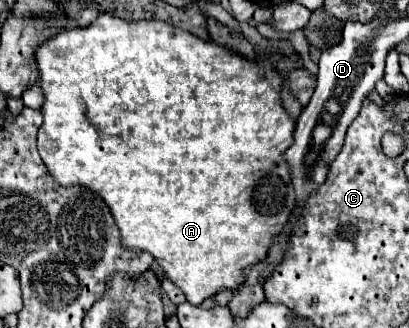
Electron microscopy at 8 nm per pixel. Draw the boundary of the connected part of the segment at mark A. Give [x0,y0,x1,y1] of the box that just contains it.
[36,16,296,306]

